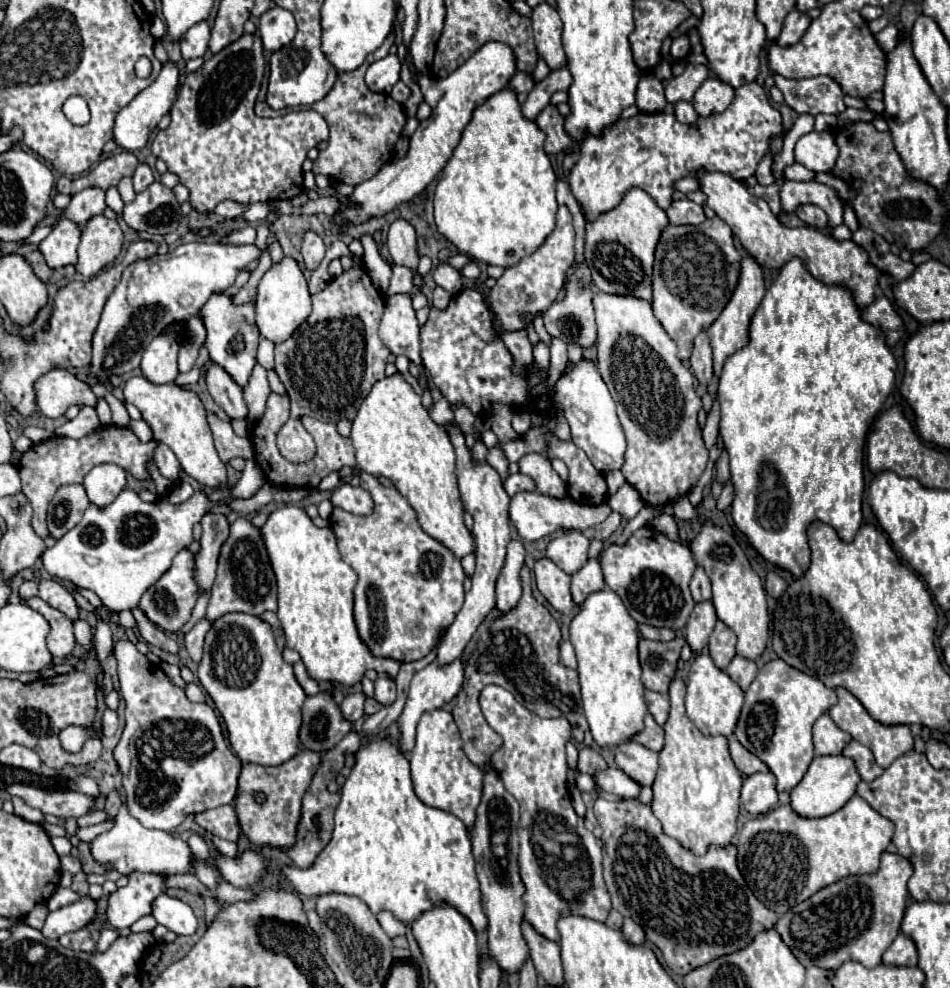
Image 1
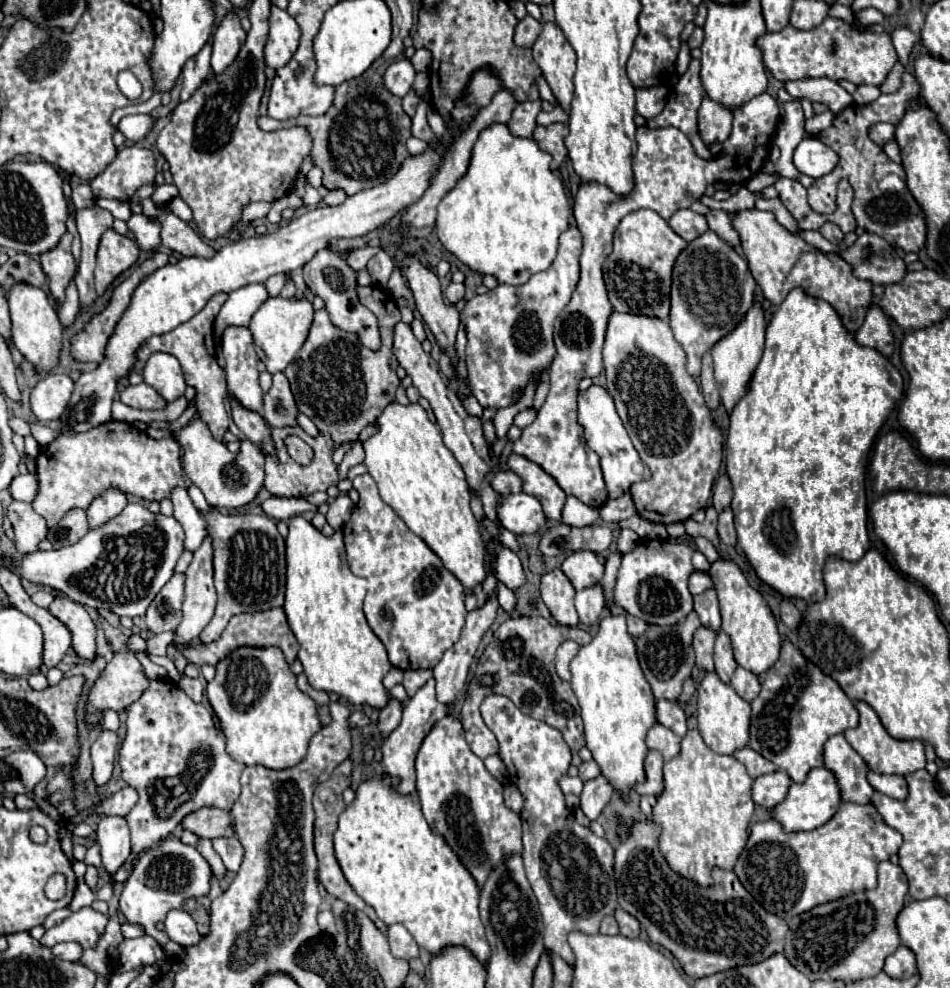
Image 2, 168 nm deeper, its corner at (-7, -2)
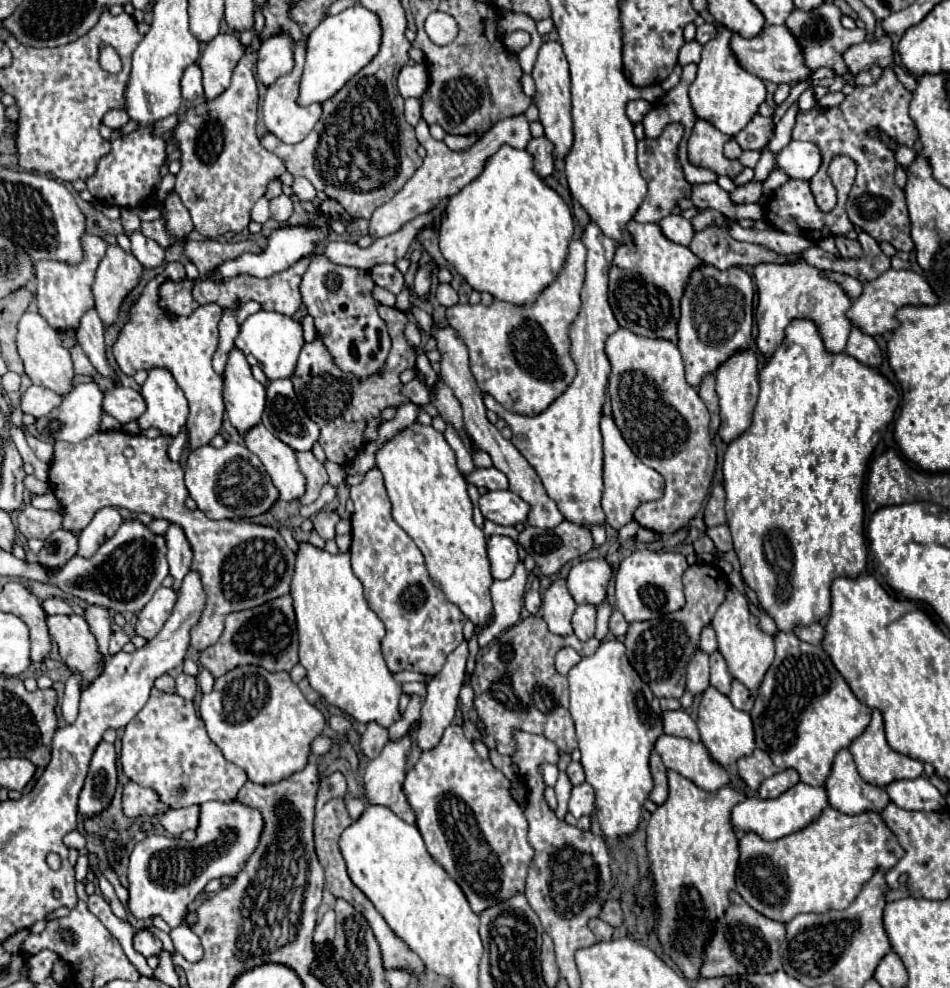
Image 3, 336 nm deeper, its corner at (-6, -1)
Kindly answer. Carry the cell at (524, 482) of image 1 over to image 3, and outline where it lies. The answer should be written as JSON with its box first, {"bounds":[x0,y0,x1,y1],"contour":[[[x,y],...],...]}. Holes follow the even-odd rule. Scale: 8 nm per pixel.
{"bounds":[464,468,509,490],"contour":[[[476,468],[470,474],[464,474],[464,480],[468,484],[474,484],[478,488],[488,488],[488,490],[506,490],[509,487],[508,478],[492,468]]]}

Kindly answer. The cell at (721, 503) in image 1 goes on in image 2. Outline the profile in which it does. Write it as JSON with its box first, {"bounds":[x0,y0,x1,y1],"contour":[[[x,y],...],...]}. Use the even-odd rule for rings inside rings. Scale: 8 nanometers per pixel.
{"bounds":[717,507,737,545],"contour":[[[725,507],[725,509],[719,513],[717,533],[719,533],[719,537],[721,537],[721,541],[723,541],[725,545],[735,545],[737,535],[735,535],[735,527],[733,527],[733,511],[731,511],[731,507]]]}

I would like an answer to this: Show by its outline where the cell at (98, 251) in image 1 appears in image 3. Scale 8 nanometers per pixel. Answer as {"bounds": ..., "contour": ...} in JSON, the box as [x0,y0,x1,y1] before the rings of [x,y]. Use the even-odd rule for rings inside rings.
{"bounds":[92,246,142,326],"contour":[[[110,246],[96,270],[96,282],[92,288],[96,312],[104,326],[118,322],[120,306],[138,286],[140,278],[142,264],[132,254],[126,254],[120,246]]]}

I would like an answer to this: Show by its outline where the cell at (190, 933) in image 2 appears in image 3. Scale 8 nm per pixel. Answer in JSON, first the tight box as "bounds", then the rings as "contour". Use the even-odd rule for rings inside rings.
{"bounds":[170,924,204,962],"contour":[[[180,924],[178,928],[174,928],[170,932],[172,936],[172,942],[174,942],[174,948],[178,954],[182,954],[188,962],[196,962],[202,958],[204,950],[202,950],[202,944],[200,944],[200,938],[184,924]]]}

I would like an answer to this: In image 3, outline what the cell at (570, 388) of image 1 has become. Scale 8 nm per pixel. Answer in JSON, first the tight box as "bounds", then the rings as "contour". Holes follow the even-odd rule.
{"bounds":[600,416,664,530],"contour":[[[602,416],[600,422],[602,438],[604,438],[604,496],[602,496],[602,508],[606,514],[606,522],[620,530],[630,520],[634,520],[634,512],[640,504],[660,500],[664,494],[664,478],[654,470],[642,464],[636,454],[630,450],[630,446],[624,442],[620,430],[616,428],[614,420],[610,416]]]}

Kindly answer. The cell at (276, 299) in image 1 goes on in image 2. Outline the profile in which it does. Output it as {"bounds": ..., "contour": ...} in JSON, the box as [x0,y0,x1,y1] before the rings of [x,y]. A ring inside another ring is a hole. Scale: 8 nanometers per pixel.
{"bounds":[249,297,313,373],"contour":[[[269,297],[253,315],[249,329],[253,333],[255,349],[263,349],[265,353],[265,365],[269,373],[283,371],[299,353],[301,345],[307,339],[309,327],[313,323],[313,305],[307,301],[307,297]]]}

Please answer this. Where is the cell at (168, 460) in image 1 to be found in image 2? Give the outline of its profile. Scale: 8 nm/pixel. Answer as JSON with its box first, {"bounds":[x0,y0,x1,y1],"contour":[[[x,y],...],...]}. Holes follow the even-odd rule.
{"bounds":[171,487,207,551],"contour":[[[175,487],[171,491],[171,501],[175,505],[175,513],[173,517],[183,525],[185,529],[185,549],[189,551],[197,551],[201,541],[207,535],[207,521],[205,517],[195,509],[195,505],[191,503],[187,489],[185,487]]]}

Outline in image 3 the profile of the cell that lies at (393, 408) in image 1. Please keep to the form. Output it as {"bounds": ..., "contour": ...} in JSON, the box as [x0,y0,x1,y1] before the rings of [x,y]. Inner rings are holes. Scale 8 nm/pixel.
{"bounds":[376,424,494,626],"contour":[[[412,424],[406,430],[398,432],[386,446],[376,454],[376,468],[384,474],[384,484],[388,498],[392,502],[392,516],[398,526],[416,542],[420,548],[430,576],[440,584],[444,596],[460,608],[460,612],[474,626],[488,626],[492,618],[492,600],[490,586],[494,582],[490,574],[490,562],[486,556],[486,536],[472,520],[472,502],[466,490],[466,482],[456,468],[456,454],[444,440],[440,432],[432,426]]]}

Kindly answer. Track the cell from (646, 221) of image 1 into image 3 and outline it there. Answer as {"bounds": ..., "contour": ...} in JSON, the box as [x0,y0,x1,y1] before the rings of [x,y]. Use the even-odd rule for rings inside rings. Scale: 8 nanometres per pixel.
{"bounds":[610,224,702,340],"contour":[[[628,224],[634,242],[618,246],[610,270],[610,306],[620,324],[638,336],[678,340],[678,320],[680,320],[680,298],[684,294],[684,284],[692,268],[700,268],[702,260],[690,252],[690,248],[670,242],[658,228],[658,224]]]}

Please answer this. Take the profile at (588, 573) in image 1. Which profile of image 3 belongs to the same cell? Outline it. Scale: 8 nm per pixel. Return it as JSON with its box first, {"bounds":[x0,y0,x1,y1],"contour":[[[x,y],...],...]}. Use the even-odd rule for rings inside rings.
{"bounds":[572,604,596,640],"contour":[[[588,604],[578,606],[572,618],[572,626],[574,626],[574,634],[578,636],[578,640],[590,640],[596,630],[596,608]]]}

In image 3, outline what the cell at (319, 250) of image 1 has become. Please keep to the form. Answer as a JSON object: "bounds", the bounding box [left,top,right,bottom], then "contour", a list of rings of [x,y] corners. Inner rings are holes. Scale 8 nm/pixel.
{"bounds":[300,254,390,380],"contour":[[[320,254],[312,256],[312,262],[300,282],[302,302],[314,318],[316,338],[320,338],[328,348],[336,366],[354,374],[358,380],[380,374],[390,352],[388,328],[378,316],[378,300],[372,296],[372,290],[374,280],[368,272],[350,266],[336,266]]]}

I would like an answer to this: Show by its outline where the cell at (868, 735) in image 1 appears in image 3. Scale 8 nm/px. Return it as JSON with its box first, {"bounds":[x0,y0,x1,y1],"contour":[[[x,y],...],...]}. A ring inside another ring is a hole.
{"bounds":[850,710,922,788],"contour":[[[878,710],[872,712],[872,720],[868,724],[868,728],[864,730],[862,736],[858,736],[852,744],[850,744],[850,754],[854,756],[854,762],[856,762],[856,768],[862,776],[864,782],[868,784],[874,784],[874,786],[880,786],[880,788],[886,788],[890,782],[894,780],[904,780],[904,778],[918,778],[922,776],[922,762],[920,760],[914,760],[914,758],[908,758],[908,756],[902,756],[898,752],[894,752],[888,742],[886,742],[886,736],[884,736],[884,724],[882,724],[882,714]]]}

